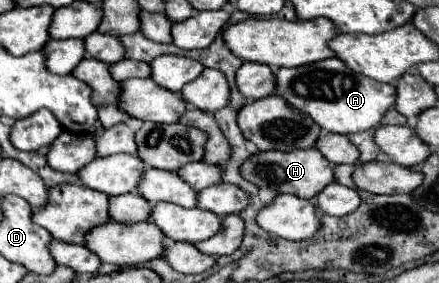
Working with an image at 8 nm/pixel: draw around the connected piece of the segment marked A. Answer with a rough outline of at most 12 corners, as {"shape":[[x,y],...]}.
{"shape":[[337,57],[275,69],[275,93],[331,133],[377,127],[395,87]]}

